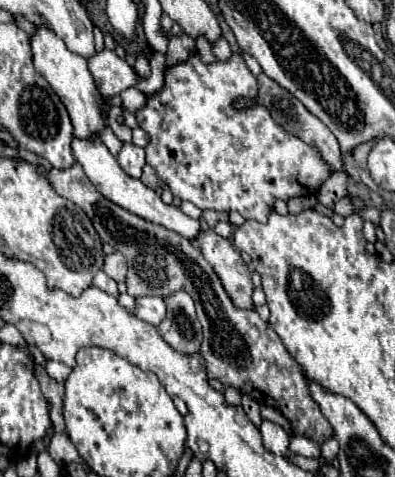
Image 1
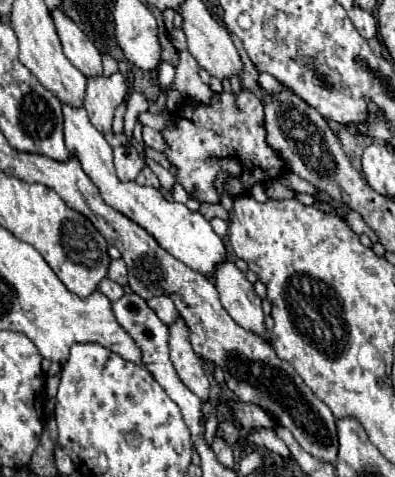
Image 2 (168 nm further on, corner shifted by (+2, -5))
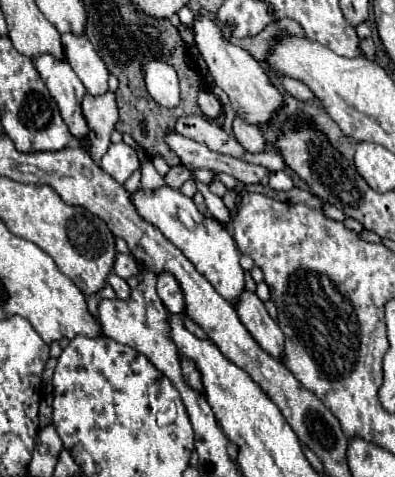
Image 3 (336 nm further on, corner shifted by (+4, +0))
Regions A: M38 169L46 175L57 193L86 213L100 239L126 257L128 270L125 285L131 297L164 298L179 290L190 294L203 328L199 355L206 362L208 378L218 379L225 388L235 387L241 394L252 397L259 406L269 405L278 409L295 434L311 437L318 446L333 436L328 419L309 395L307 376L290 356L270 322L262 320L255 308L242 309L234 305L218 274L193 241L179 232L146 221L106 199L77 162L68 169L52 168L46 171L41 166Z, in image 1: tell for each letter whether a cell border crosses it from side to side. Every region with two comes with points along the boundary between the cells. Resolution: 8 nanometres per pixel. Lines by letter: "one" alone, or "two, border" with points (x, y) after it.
A: one

